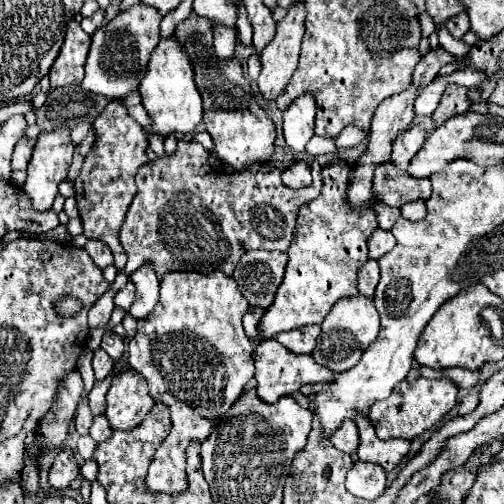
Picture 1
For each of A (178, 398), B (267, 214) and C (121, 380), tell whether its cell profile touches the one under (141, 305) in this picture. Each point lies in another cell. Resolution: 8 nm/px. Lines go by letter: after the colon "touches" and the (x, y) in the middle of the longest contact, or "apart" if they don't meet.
A: touches (156, 302)
B: touches (151, 266)
C: apart

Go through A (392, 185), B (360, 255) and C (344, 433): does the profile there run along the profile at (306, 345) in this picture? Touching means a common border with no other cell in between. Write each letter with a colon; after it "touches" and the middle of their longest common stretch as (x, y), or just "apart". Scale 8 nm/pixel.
A: apart
B: touches (297, 328)
C: apart

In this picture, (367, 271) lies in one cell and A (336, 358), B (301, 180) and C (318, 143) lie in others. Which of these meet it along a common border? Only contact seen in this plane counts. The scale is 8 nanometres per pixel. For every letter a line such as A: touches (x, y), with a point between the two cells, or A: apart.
A: touches (365, 295)
B: apart
C: apart

